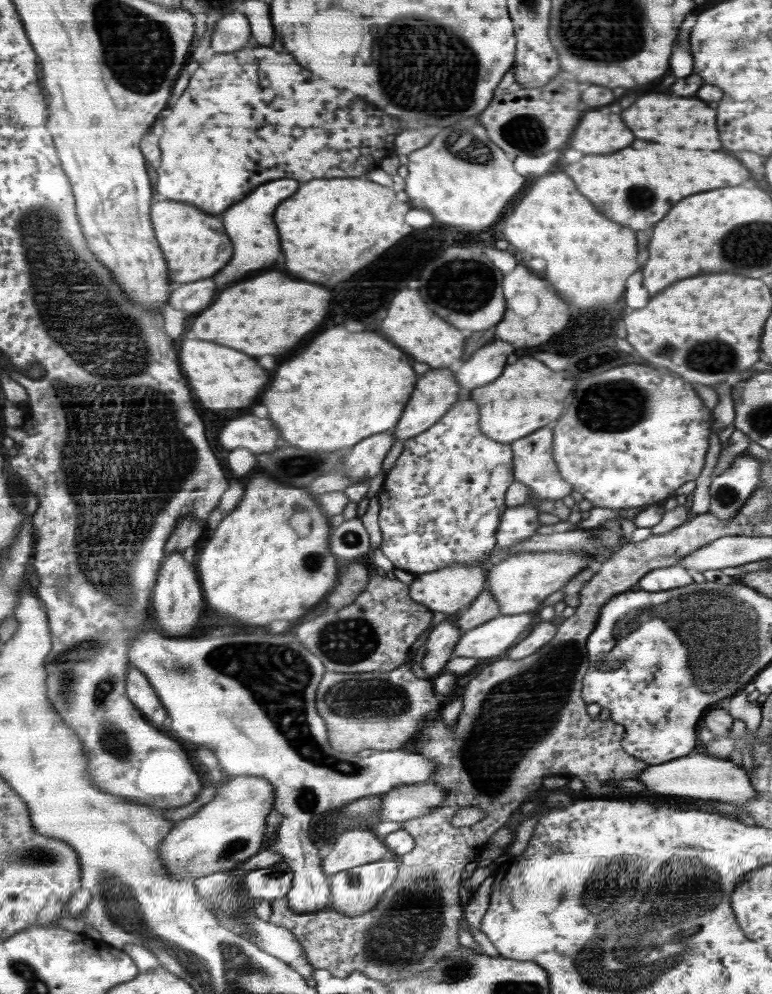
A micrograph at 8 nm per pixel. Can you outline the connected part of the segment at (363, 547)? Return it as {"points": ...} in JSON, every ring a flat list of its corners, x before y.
{"points":[[357,516,345,520,340,526,331,531,332,544,328,544,334,558,354,560,370,551,370,537,362,525,362,519]]}

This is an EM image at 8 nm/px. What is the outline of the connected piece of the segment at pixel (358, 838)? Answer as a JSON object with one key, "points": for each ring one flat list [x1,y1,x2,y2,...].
{"points":[[350,830,333,840,331,847,323,856,321,869,328,877,364,863,376,862,390,855,382,837,370,830]]}

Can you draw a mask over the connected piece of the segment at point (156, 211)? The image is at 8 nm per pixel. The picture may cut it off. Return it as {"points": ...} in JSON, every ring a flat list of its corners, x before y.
{"points":[[166,199,152,205,151,214,156,238,163,249,164,258,168,260,168,270,172,272,172,282,186,284,208,278,224,268,224,264,228,264,228,260,232,258,232,242,224,232,220,216,210,216,207,212,194,208,194,205,186,206,182,202]]}

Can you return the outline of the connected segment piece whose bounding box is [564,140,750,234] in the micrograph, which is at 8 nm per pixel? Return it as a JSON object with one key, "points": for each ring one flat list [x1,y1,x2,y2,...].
{"points":[[640,140,616,154,584,156,582,160,566,166,564,172,572,177,580,194,588,196,588,200,608,220,636,230,632,231,634,234,660,222,660,218,664,218,664,214,684,196,724,186,738,186,750,178,748,168,726,152,684,150]]}

